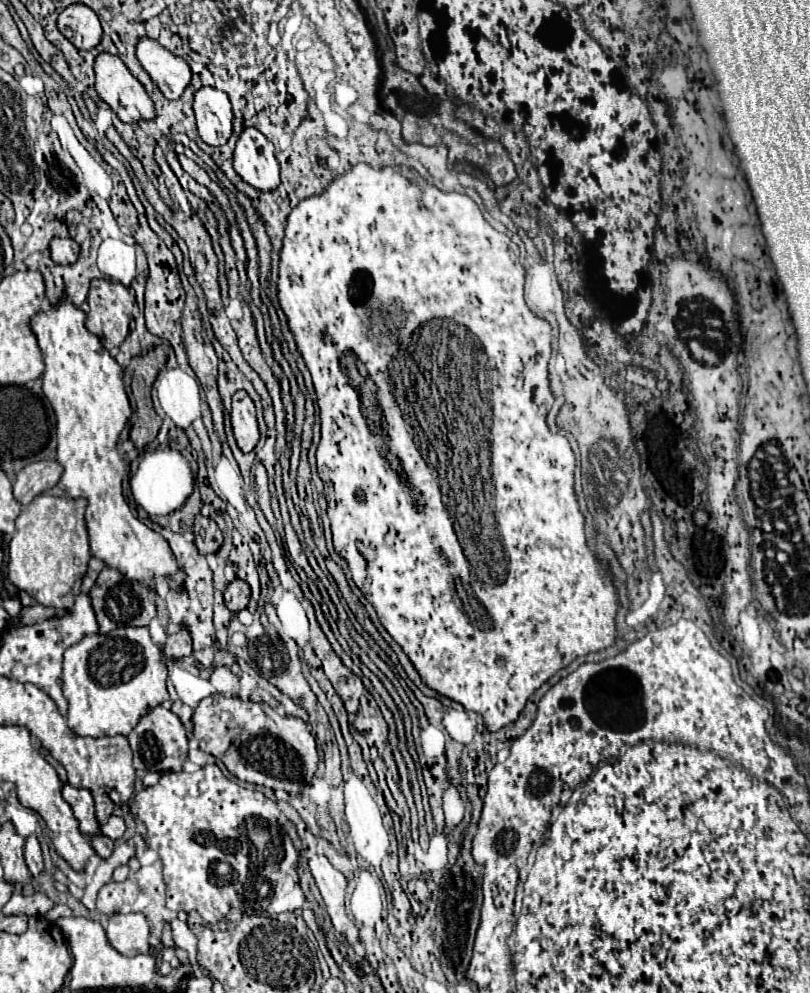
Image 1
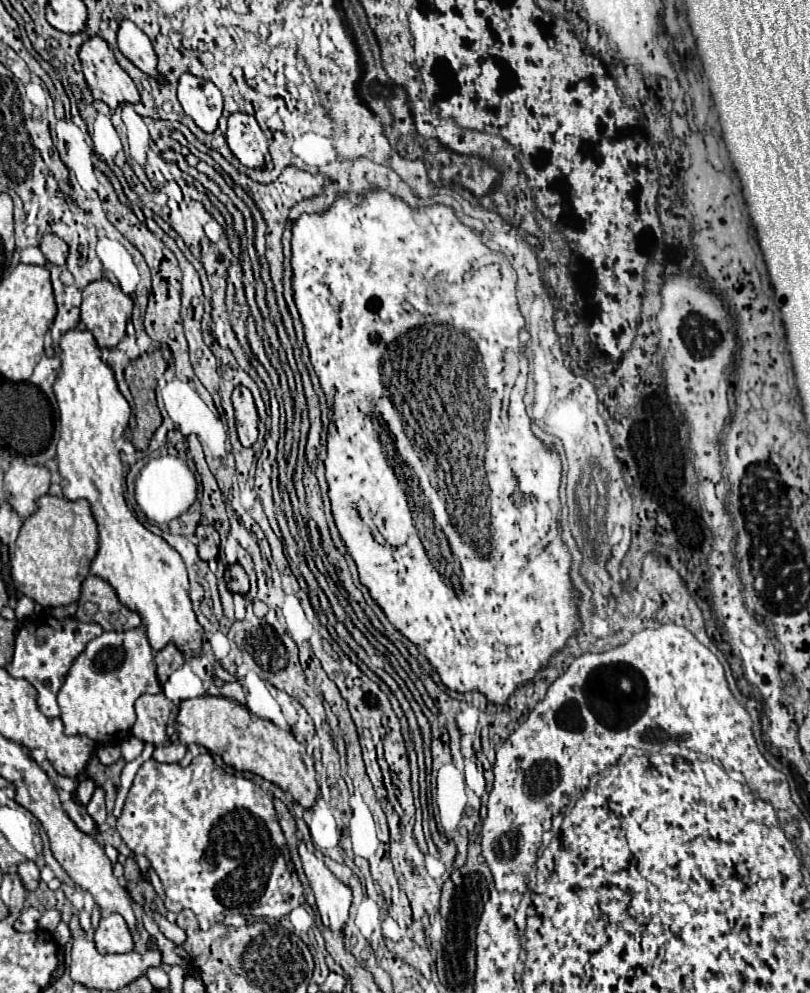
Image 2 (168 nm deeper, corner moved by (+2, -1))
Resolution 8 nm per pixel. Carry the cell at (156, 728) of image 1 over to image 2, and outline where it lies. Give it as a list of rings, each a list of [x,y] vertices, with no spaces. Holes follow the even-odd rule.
[[[141,695],[135,701],[135,713],[137,721],[131,729],[131,733],[145,745],[153,747],[167,747],[171,741],[165,733],[169,717],[171,717],[173,703],[163,695]]]

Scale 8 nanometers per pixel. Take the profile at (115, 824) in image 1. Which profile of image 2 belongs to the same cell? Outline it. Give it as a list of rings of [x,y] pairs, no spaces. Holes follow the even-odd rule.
[[[97,789],[95,793],[93,793],[93,797],[91,797],[91,801],[87,803],[87,813],[101,825],[103,821],[105,821],[105,799],[103,799],[103,789]]]

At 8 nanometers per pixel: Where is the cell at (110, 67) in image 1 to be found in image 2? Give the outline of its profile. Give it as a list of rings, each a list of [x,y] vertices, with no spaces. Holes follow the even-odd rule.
[[[93,37],[83,43],[79,59],[93,97],[103,101],[111,111],[119,105],[135,105],[141,101],[133,79],[121,69],[113,51],[101,37]]]

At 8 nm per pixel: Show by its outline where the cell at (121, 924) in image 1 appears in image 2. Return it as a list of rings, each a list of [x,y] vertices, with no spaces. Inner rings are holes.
[[[105,915],[95,931],[95,945],[99,953],[127,953],[135,949],[131,931],[121,915]]]

